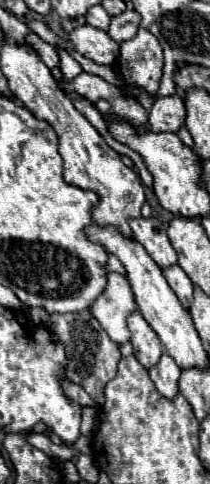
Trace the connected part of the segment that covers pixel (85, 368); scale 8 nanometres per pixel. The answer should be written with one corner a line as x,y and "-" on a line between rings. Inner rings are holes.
83,310
83,312
75,312
75,314
51,314
47,326
65,344
67,360
69,360
67,378
71,382
83,386
97,404
103,404
103,388
117,374
117,364
121,358
119,346
101,328
101,324
91,314
91,310

